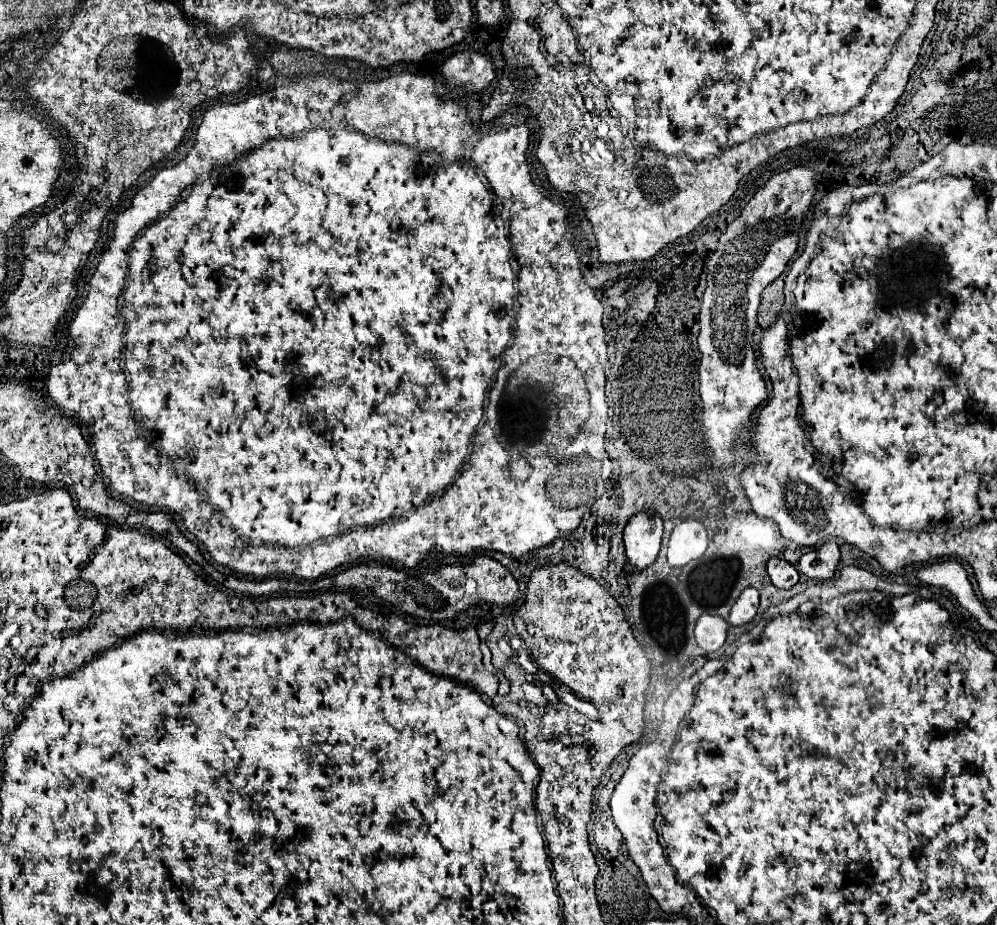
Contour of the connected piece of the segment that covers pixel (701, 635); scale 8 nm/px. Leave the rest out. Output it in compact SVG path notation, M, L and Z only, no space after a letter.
M702 614L694 630L696 642L704 652L716 652L722 648L726 640L726 630L728 630L728 624L722 616Z

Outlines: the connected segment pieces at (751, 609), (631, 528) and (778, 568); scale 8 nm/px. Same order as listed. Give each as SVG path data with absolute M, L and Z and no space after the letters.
M746 588L740 598L734 602L730 616L728 616L728 624L730 626L742 626L748 624L758 612L758 590L756 588Z
M652 510L632 516L624 528L626 560L634 572L646 570L658 556L662 538L662 520Z
M772 558L768 562L768 576L770 576L770 580L772 580L772 584L776 588L784 588L784 590L796 586L798 578L800 578L798 570L790 562L786 562L782 558Z

